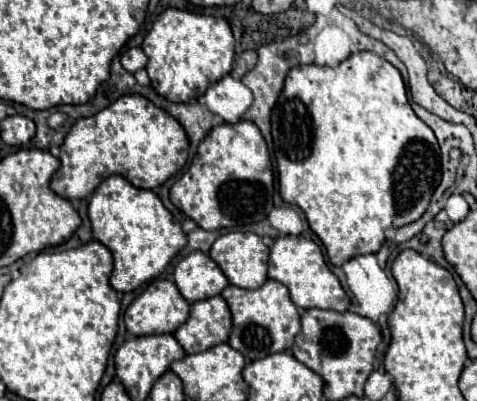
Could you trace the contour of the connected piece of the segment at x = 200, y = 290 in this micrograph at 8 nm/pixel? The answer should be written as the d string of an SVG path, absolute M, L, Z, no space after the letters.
M193 251L183 257L173 275L175 285L189 303L215 297L229 285L229 279L223 275L219 265L201 251Z

